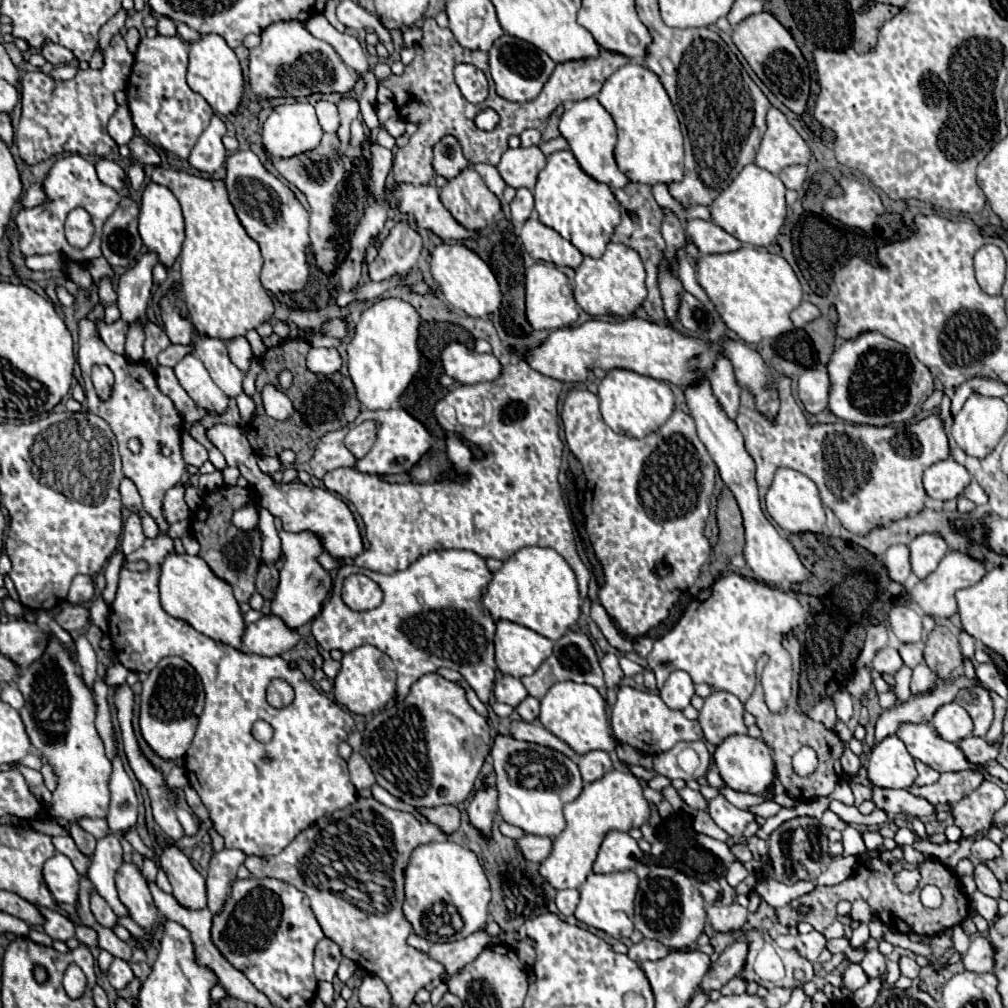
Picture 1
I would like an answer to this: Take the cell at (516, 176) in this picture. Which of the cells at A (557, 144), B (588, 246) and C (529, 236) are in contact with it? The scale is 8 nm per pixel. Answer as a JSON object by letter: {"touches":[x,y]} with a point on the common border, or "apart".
{"A":{"touches":[542,151]},"B":{"touches":[539,172]},"C":"apart"}

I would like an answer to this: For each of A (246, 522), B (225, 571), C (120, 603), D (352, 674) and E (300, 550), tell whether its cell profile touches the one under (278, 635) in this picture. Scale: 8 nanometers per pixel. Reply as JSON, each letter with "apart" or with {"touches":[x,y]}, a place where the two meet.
{"A":"apart","B":"apart","C":{"touches":[261,655]},"D":"apart","E":{"touches":[283,622]}}

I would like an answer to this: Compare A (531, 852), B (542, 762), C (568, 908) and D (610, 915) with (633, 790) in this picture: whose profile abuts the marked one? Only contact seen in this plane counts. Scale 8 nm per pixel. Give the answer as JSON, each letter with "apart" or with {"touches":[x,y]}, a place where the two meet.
{"A":{"touches":[549,852]},"B":{"touches":[563,814]},"C":{"touches":[567,888]},"D":{"touches":[585,880]}}

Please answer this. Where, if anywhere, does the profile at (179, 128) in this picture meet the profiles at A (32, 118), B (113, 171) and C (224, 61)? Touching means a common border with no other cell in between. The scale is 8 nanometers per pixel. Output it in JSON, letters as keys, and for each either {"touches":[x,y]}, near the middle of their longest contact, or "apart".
{"A":{"touches":[130,71]},"B":"apart","C":{"touches":[189,85]}}

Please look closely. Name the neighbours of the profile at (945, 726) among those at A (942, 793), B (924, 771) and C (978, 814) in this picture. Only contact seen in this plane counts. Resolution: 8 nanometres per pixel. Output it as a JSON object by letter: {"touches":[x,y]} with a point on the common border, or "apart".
{"A":"apart","B":"apart","C":"apart"}

